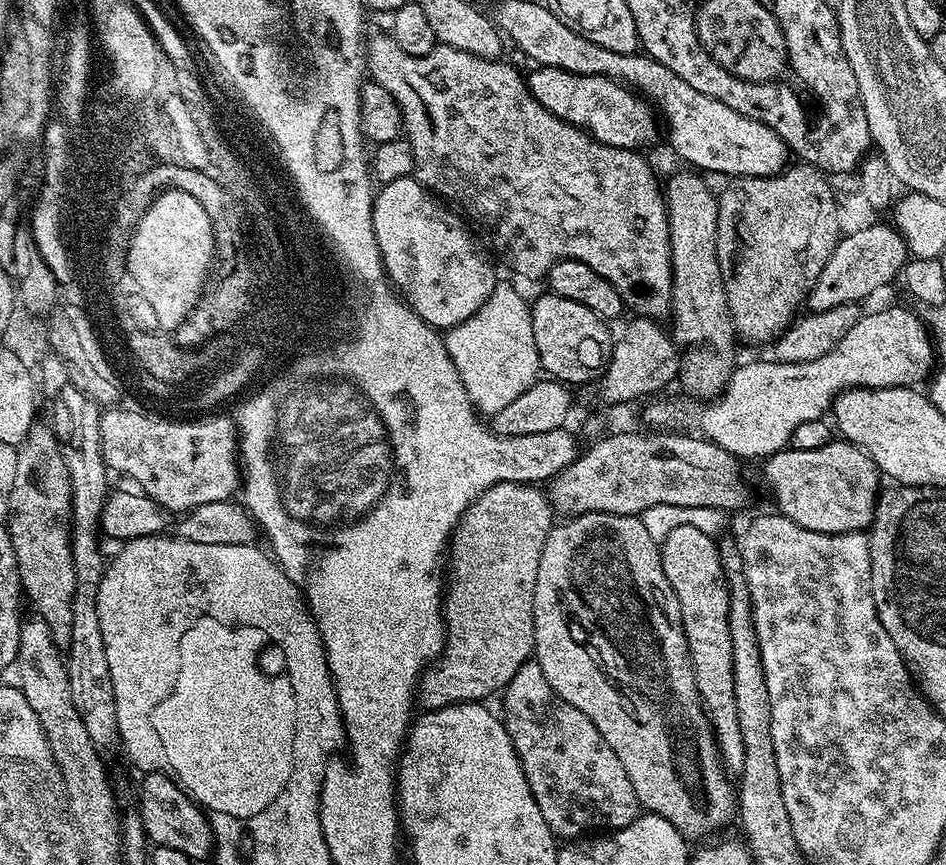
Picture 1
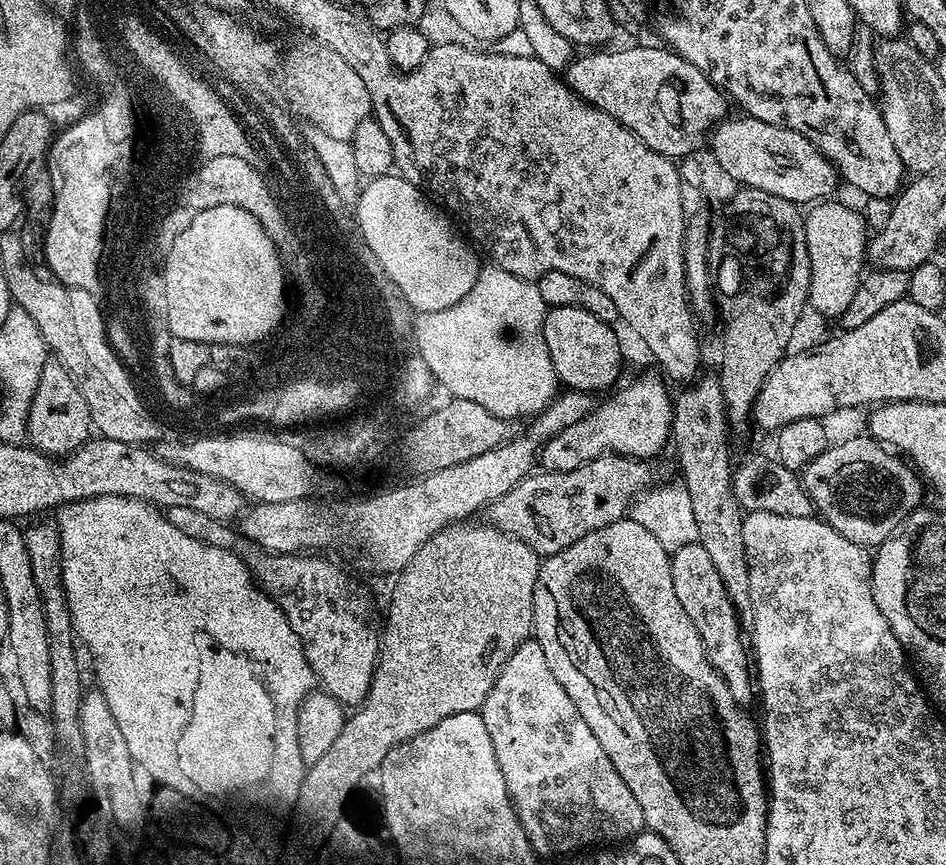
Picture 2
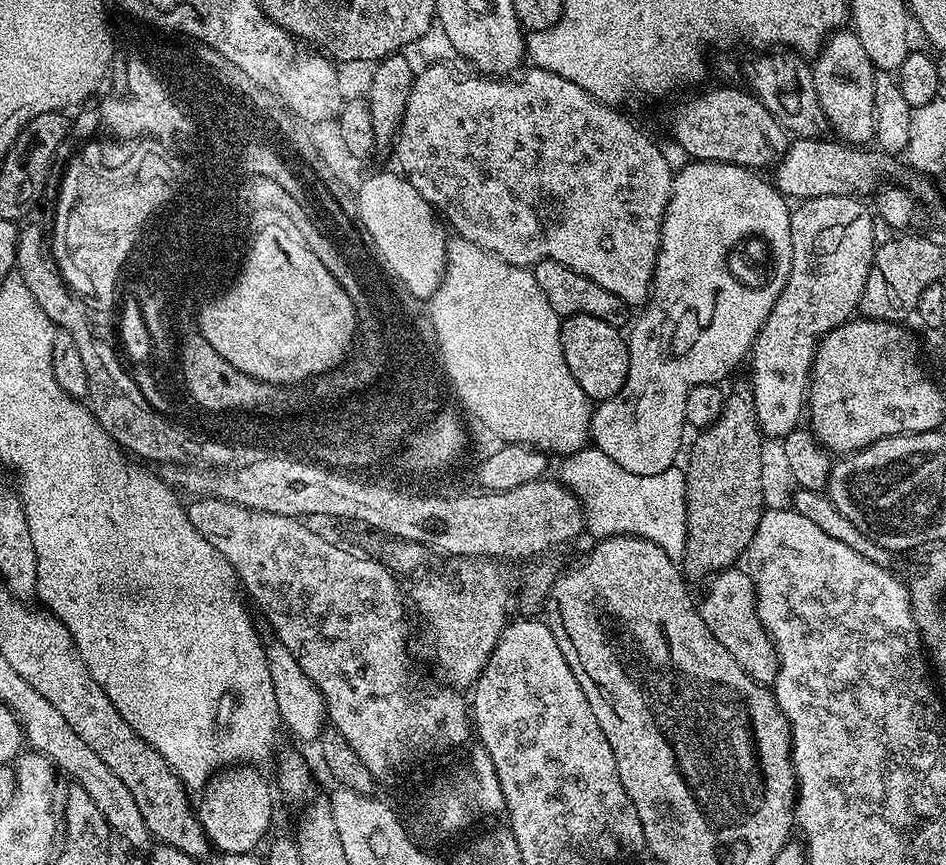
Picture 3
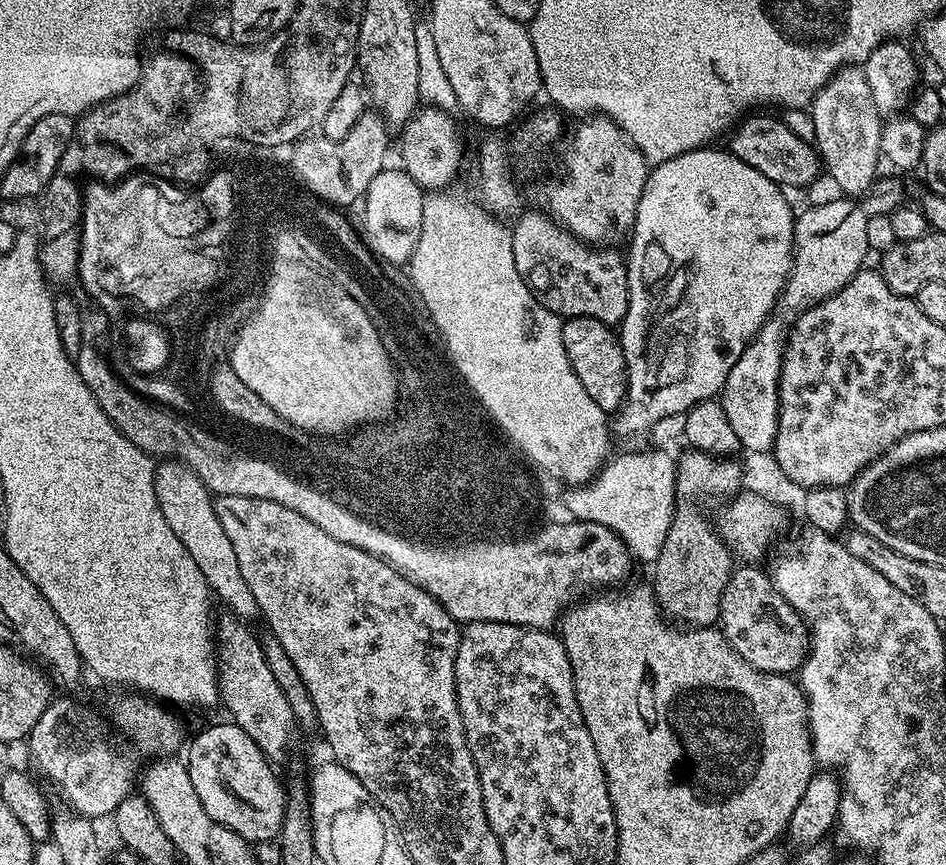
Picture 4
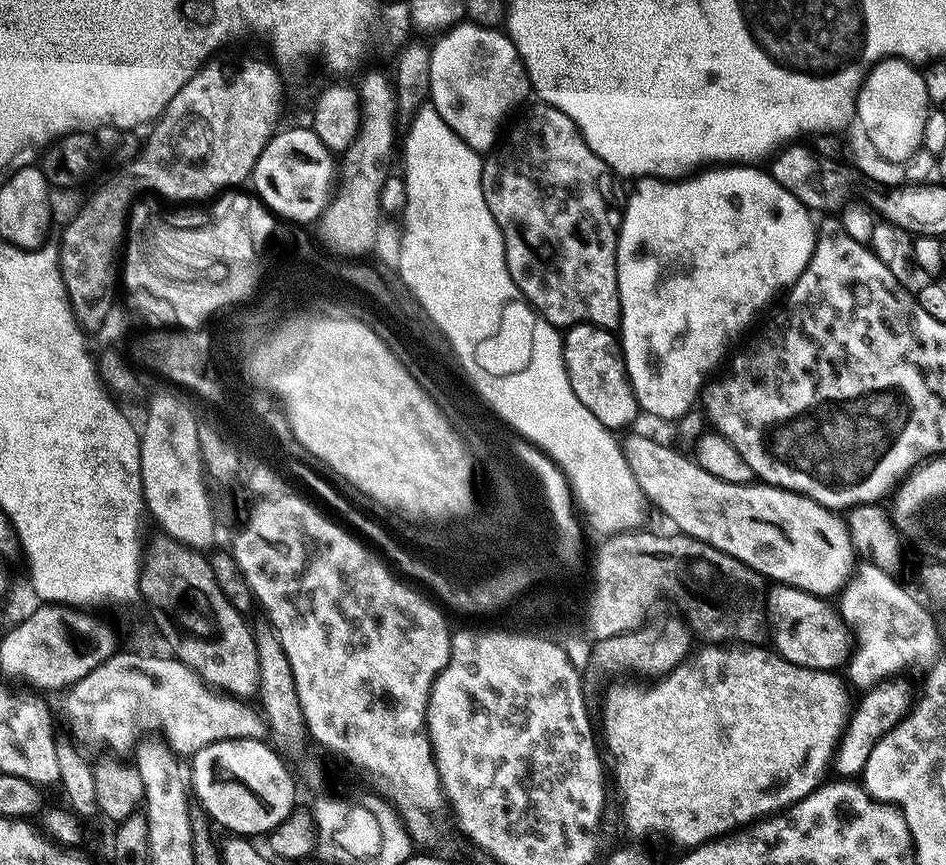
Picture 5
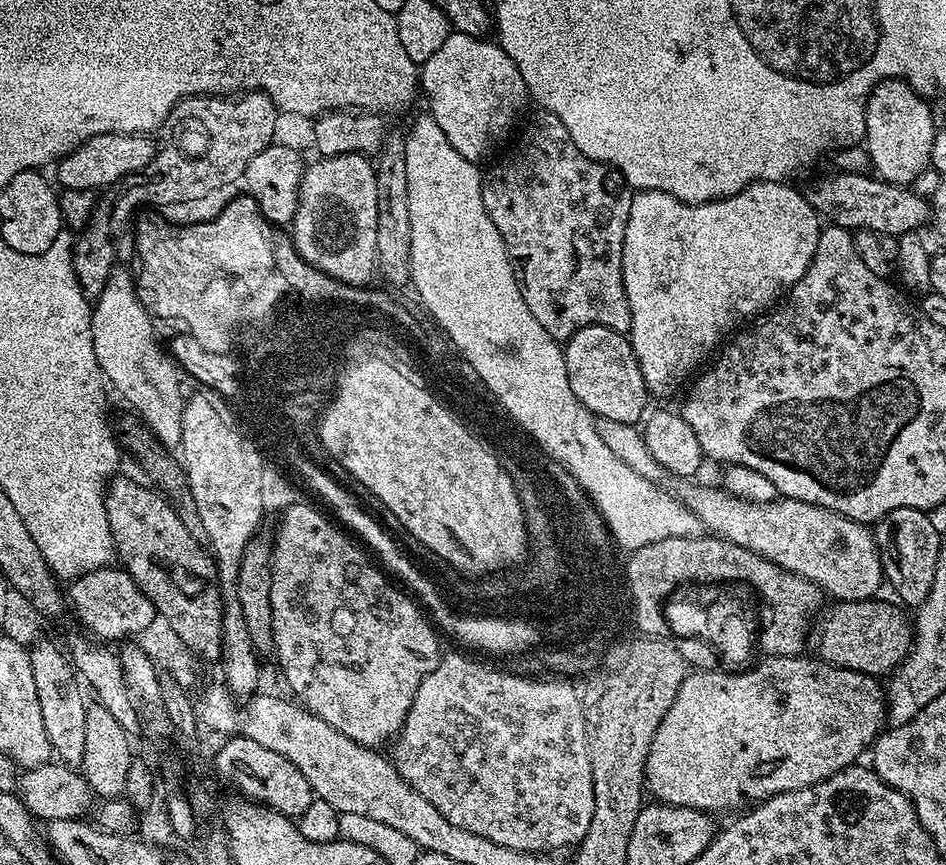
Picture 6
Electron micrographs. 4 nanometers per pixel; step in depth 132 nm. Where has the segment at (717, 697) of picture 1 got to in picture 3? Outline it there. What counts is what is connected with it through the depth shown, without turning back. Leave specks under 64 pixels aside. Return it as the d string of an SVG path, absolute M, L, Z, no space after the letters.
M733 566L725 568L723 572L715 573L711 577L712 585L704 596L704 601L699 601L700 617L706 622L710 634L742 666L746 675L751 676L759 684L768 686L776 678L776 646L772 638L762 626L756 613L756 591L752 588L752 579L743 567Z

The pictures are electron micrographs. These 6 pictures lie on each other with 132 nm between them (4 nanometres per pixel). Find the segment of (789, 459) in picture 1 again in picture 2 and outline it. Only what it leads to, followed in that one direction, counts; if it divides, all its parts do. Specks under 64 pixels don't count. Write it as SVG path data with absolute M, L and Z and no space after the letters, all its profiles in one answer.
M863 435L852 436L841 444L833 443L822 454L818 454L814 462L810 462L802 469L802 479L804 489L810 494L813 509L818 513L819 519L834 530L838 530L842 538L850 538L850 542L872 550L883 544L910 513L925 503L926 484L920 473L903 455L872 439L871 435Z

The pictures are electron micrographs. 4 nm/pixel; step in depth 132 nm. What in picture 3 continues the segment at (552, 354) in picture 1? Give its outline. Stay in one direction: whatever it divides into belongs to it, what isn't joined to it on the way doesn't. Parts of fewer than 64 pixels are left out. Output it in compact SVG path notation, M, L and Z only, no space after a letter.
M574 314L563 317L560 337L566 366L570 366L570 374L574 374L578 386L582 386L589 400L609 400L620 393L628 373L628 342L621 329L590 314Z

